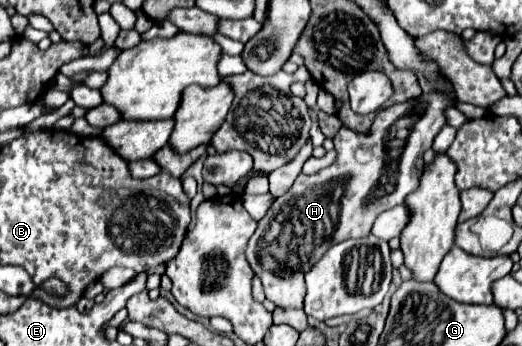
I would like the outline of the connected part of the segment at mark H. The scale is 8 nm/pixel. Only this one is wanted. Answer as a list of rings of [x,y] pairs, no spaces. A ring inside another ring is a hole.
[[[421,94],[415,100],[395,104],[387,110],[377,112],[367,134],[343,126],[333,138],[337,160],[317,174],[297,176],[293,188],[273,200],[267,214],[257,222],[257,230],[251,236],[245,252],[249,266],[263,282],[267,300],[271,300],[279,308],[303,308],[305,272],[311,270],[311,266],[317,264],[333,244],[339,244],[347,238],[369,236],[381,212],[403,204],[405,196],[419,188],[419,180],[425,170],[423,152],[431,148],[433,138],[445,126],[443,112],[449,102],[449,94]],[[403,116],[415,116],[415,124],[411,126],[399,160],[393,160],[389,158],[385,144],[389,140],[393,124]],[[359,148],[367,148],[367,162],[361,162],[361,158],[357,156]],[[377,188],[381,188],[381,196],[373,198],[373,190]],[[277,232],[289,232],[289,238],[279,238]],[[291,236],[295,238],[295,252],[291,252]]]

